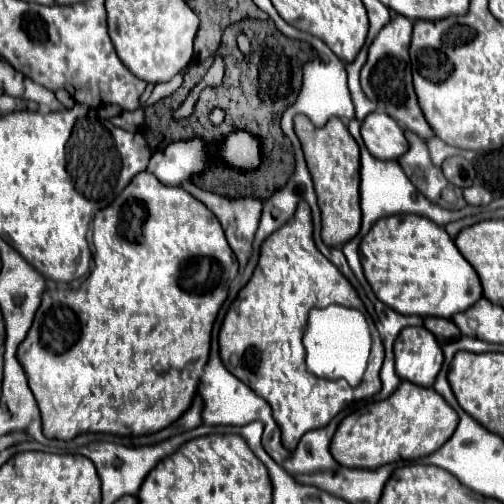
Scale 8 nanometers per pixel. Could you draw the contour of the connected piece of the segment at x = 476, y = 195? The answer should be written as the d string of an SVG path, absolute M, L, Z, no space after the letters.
M477 184L471 186L471 188L465 188L463 196L473 206L481 206L481 204L489 204L491 202L491 192L485 190L483 186L477 186Z

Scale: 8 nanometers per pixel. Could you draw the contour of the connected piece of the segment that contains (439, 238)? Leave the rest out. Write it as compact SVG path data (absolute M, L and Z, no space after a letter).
M417 214L379 220L361 242L361 262L377 298L397 312L453 318L483 298L479 274L463 258L447 230Z

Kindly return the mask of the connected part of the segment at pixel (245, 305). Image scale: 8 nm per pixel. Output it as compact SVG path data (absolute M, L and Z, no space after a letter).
M301 200L293 220L285 224L285 228L273 232L273 236L261 246L259 264L249 284L231 304L219 332L219 354L225 368L269 402L273 418L283 432L283 446L289 452L297 448L297 440L301 440L305 432L323 428L347 404L369 398L381 390L379 370L385 350L377 330L373 332L369 366L357 388L351 388L345 380L319 378L305 370L305 348L301 342L305 318L311 308L325 308L329 304L365 310L351 282L317 250L313 242L311 208Z

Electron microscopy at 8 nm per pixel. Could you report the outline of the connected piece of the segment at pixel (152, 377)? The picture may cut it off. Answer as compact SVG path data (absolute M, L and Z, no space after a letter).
M143 170L129 186L109 204L107 208L99 210L95 216L95 230L93 230L93 242L95 242L95 268L83 280L83 286L79 290L45 290L43 302L35 314L33 326L19 346L19 362L23 364L29 388L33 390L41 418L43 418L43 434L47 438L55 440L73 440L75 436L83 432L105 432L105 434L117 434L117 436L141 436L141 434L153 434L169 424L173 424L193 402L193 396L201 384L203 370L195 372L191 364L203 364L209 360L211 350L211 332L213 324L217 320L217 314L227 298L227 284L237 276L237 262L233 258L233 250L227 244L227 238L223 234L223 228L209 212L205 204L201 204L197 198L193 198L189 192L185 192L179 186L165 186L161 184L151 172Z

